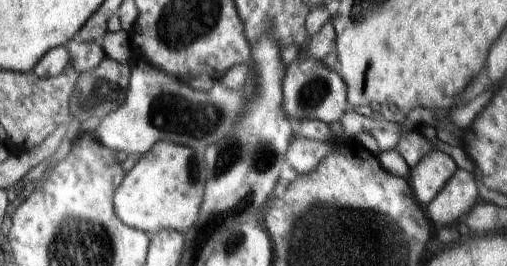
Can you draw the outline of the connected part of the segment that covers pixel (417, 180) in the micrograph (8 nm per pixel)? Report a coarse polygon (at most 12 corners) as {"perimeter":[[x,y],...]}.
{"perimeter":[[433,149],[408,177],[417,201],[435,199],[458,168]]}

